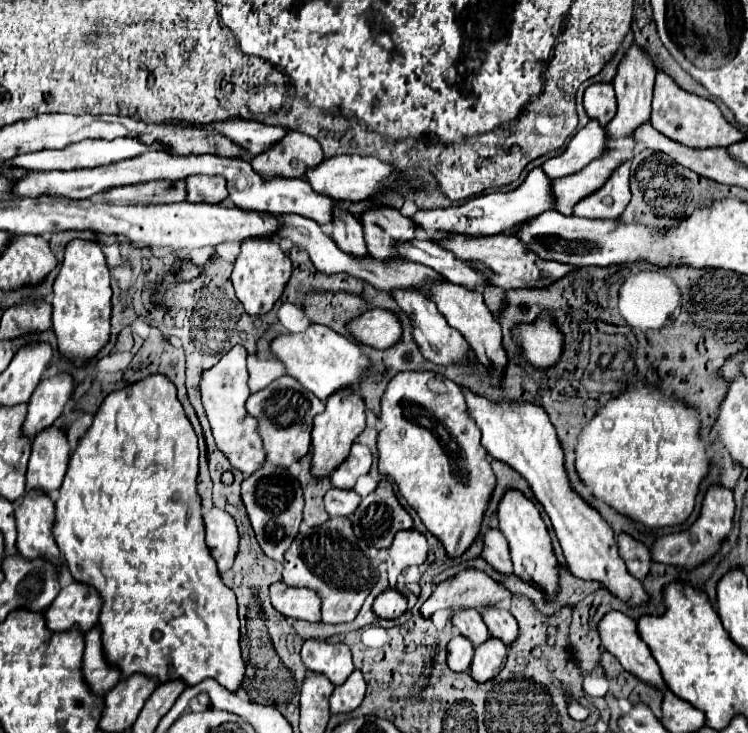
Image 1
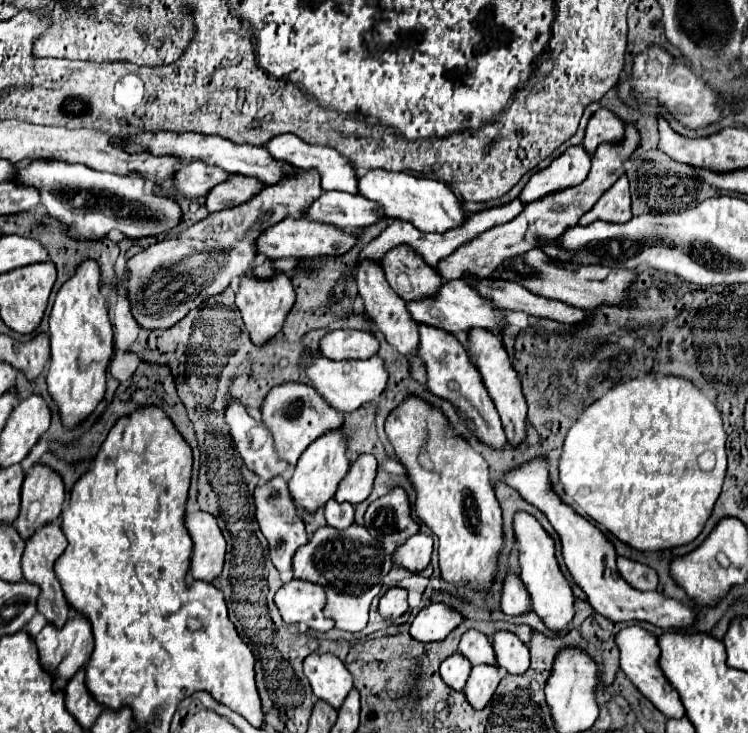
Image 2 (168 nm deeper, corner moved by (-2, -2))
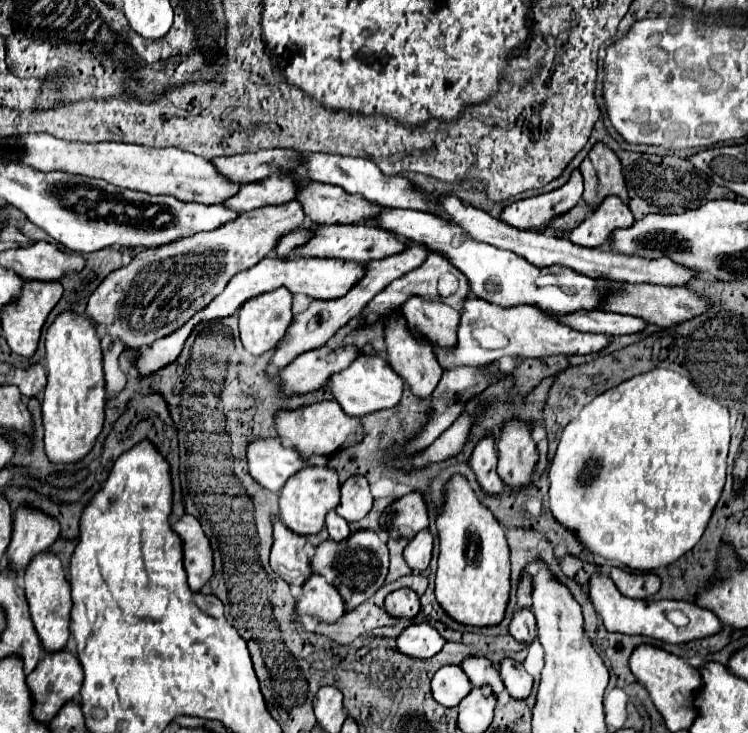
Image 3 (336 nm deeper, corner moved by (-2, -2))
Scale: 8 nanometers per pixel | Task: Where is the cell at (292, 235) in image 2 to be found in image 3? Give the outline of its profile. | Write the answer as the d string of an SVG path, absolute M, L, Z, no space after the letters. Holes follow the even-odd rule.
M313 224L319 226L319 234L307 242L307 246L301 246L295 250L297 256L317 256L317 258L341 258L341 260L355 260L355 262L367 262L367 260L379 260L391 254L401 252L407 244L397 238L393 232L381 230L377 226L367 226L367 224Z

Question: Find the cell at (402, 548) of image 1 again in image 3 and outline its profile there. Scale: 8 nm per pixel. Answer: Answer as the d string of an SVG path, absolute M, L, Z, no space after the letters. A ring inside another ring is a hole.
M423 530L407 544L403 558L411 570L423 572L429 566L431 550L433 550L433 536L429 534L429 530Z

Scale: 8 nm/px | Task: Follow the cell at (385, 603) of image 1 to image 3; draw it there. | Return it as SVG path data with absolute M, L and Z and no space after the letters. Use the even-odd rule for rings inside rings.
M399 588L385 598L385 610L395 618L413 618L419 608L419 596L411 588Z

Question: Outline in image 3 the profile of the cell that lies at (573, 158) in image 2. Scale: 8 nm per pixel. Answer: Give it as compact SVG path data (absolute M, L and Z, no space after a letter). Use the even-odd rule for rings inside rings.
M573 170L565 186L547 194L511 202L501 212L501 220L521 230L545 230L547 222L553 216L571 210L575 202L581 200L581 194L583 194L583 176L579 170Z

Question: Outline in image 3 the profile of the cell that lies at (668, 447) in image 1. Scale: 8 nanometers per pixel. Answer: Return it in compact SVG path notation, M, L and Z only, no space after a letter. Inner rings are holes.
M655 368L645 374L633 376L631 380L625 380L617 384L615 388L605 390L599 394L591 404L587 404L575 420L571 420L563 432L561 440L555 452L555 458L549 468L549 500L551 500L551 512L557 522L561 522L565 528L573 530L579 540L587 544L587 548L605 560L617 560L629 568L651 572L655 568L667 566L675 562L679 556L689 552L695 546L695 540L701 538L703 530L707 528L711 514L721 498L723 486L725 486L725 472L727 472L727 450L731 440L731 428L729 428L729 412L725 406L715 402L711 396L701 394L689 378L683 374L677 374L673 370Z

